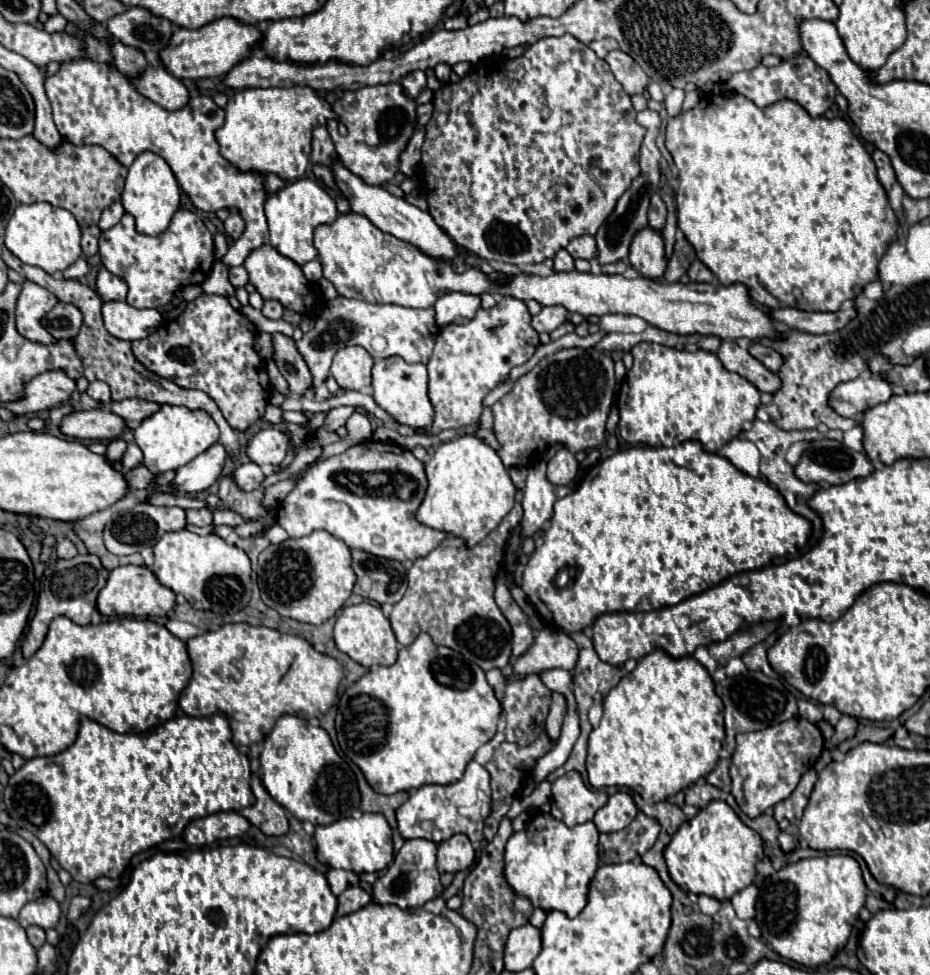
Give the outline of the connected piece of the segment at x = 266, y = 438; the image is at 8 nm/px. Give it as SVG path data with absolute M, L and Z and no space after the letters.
M261 429L247 443L247 457L257 465L279 465L287 453L287 435L279 429Z

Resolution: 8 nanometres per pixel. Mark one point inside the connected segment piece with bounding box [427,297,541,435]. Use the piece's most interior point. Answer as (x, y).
(469, 360)

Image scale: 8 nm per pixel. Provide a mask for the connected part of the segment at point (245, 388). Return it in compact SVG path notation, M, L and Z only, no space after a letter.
M201 295L195 301L187 303L187 307L179 317L163 323L161 329L151 333L149 337L141 341L133 341L131 349L137 361L141 361L149 371L157 373L159 377L171 379L179 387L199 389L207 393L221 409L227 423L235 431L245 431L261 417L261 413L265 413L265 405L269 403L269 389L265 385L269 377L267 373L263 373L265 363L255 353L253 343L255 343L255 327L251 321L247 321L243 313L235 311L231 303L221 295Z

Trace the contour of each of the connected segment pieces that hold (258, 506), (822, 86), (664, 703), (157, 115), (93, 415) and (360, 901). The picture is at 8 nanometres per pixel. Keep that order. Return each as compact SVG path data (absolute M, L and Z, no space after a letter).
M231 475L223 477L219 481L219 499L221 499L221 505L229 511L235 511L243 517L243 521L255 521L255 519L263 519L267 515L275 517L275 507L265 507L263 505L263 489L257 489L257 491L251 491L251 493L245 493L241 491Z
M795 55L791 59L785 59L781 65L777 67L765 67L759 65L751 71L741 71L735 73L729 81L727 87L735 93L745 95L747 99L751 99L757 107L767 107L771 103L777 103L781 99L791 99L795 103L799 103L805 111L809 111L811 117L819 117L823 115L835 101L835 93L837 87L833 85L833 81L829 79L829 75L825 73L825 69L821 69L811 57L807 55Z
M663 649L645 655L637 667L627 673L603 701L603 719L589 735L587 773L595 789L617 785L637 791L647 803L659 803L693 785L699 777L707 777L717 761L725 739L723 701L715 693L715 683L707 669L693 657L669 657Z
M93 61L63 63L55 75L45 77L45 89L53 107L53 121L59 133L73 145L101 145L125 167L131 167L139 153L153 151L167 161L197 209L219 211L221 207L235 207L247 227L221 257L221 263L227 267L243 265L253 249L267 243L269 231L263 213L267 193L263 189L263 177L257 173L241 173L221 157L215 131L223 125L225 111L213 99L195 97L179 111L165 111L143 97L113 65Z
M87 409L87 411L73 411L65 415L59 429L63 435L75 439L111 441L121 437L125 429L125 421L105 409Z
M347 887L341 895L339 895L339 907L337 907L337 915L349 915L361 907L365 907L371 901L369 893L365 893L361 887Z

